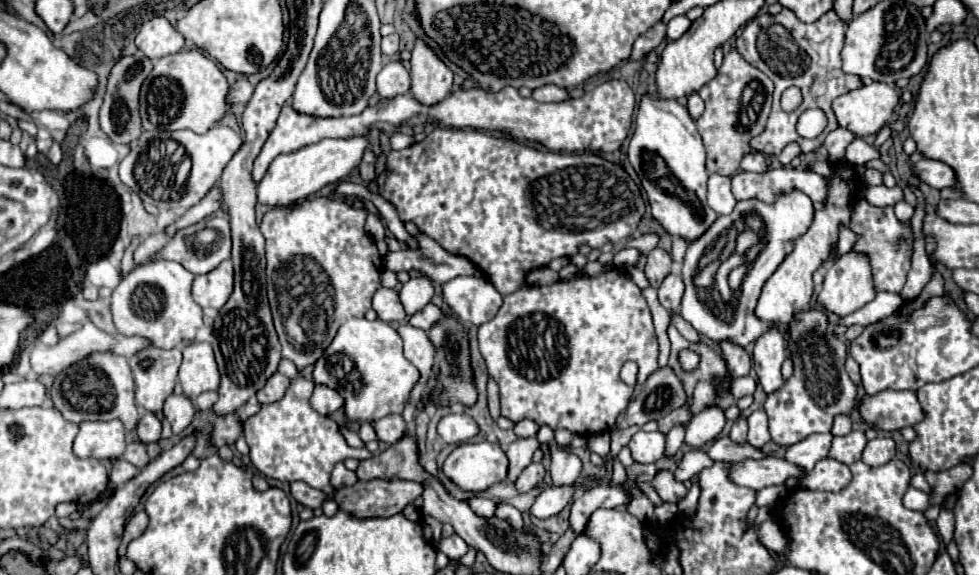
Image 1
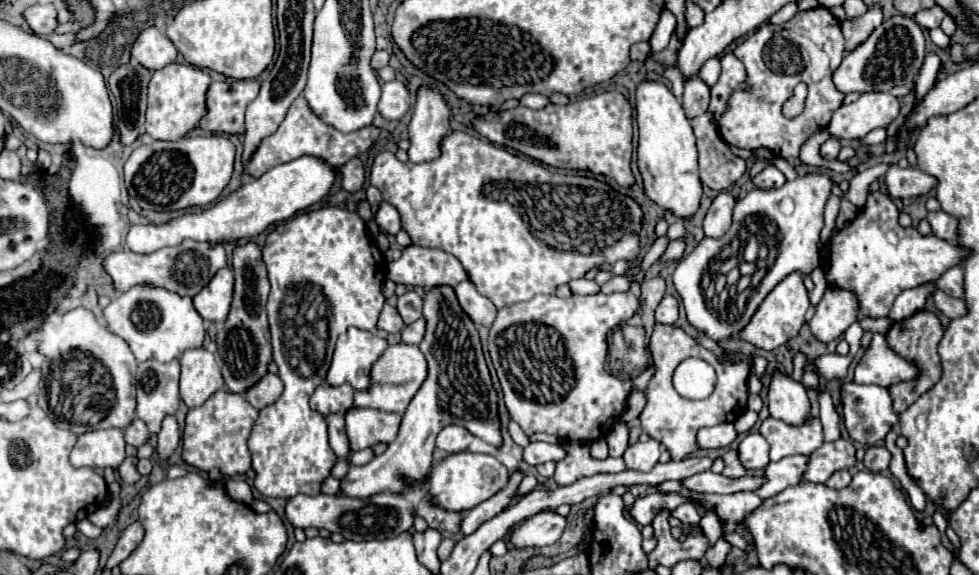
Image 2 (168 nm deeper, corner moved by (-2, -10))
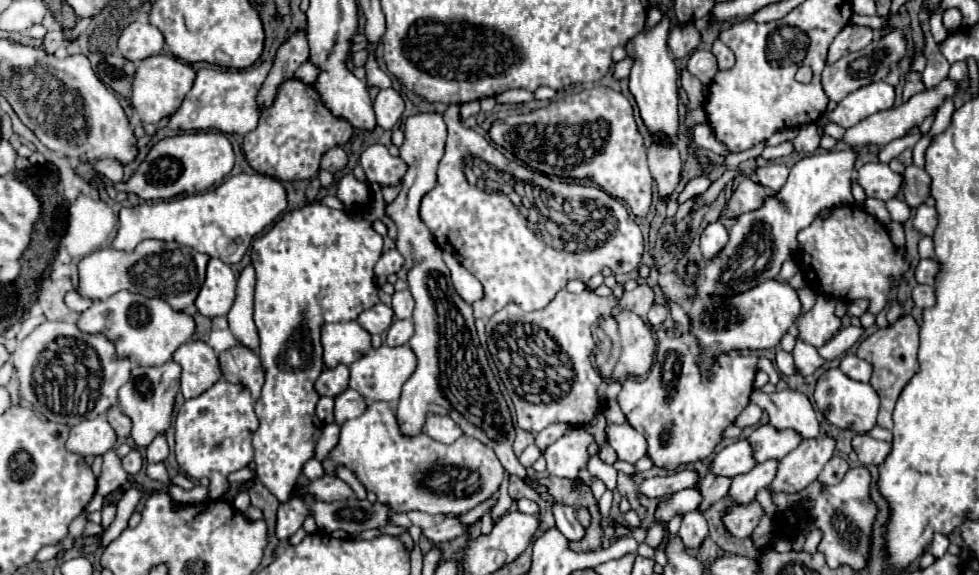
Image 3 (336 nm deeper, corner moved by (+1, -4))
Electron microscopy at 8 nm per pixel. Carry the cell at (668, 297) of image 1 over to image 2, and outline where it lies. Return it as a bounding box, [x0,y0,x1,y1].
[655,294,679,324]

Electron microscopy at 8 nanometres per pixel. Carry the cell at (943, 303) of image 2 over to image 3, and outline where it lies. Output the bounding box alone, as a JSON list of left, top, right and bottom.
[912,286,936,308]

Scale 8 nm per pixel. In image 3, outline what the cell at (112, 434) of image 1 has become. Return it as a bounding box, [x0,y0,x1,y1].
[66,416,116,456]

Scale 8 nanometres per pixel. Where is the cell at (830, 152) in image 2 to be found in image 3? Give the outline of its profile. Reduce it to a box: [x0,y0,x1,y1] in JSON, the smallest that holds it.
[792,124,820,152]

